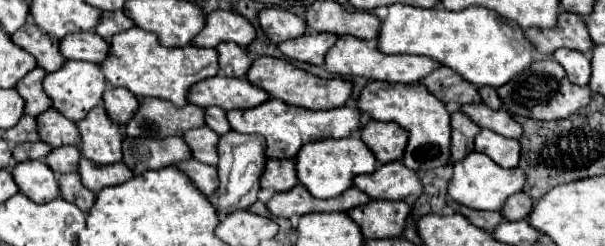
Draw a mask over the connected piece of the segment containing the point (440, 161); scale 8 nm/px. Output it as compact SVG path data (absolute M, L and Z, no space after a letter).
M368 82L358 102L362 112L368 112L374 120L392 120L408 130L408 146L404 152L404 164L412 170L434 170L450 164L450 114L444 102L438 102L426 86L418 84L392 84L392 82Z

